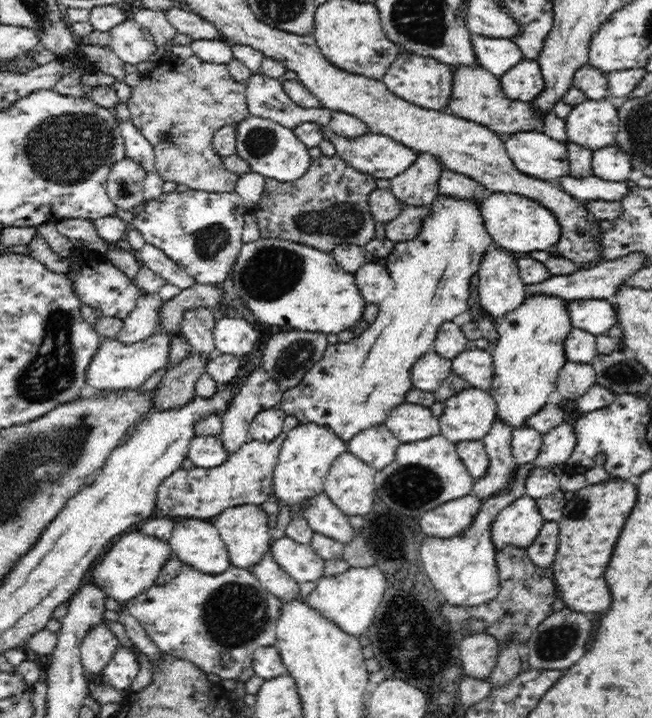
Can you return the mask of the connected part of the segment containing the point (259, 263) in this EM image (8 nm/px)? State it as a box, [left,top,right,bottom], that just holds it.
[232,238,367,335]

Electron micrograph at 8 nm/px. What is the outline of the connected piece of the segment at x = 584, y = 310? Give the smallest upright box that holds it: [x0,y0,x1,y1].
[567,299,617,335]

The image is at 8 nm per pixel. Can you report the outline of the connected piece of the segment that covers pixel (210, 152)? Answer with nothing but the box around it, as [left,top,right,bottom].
[127,55,249,192]

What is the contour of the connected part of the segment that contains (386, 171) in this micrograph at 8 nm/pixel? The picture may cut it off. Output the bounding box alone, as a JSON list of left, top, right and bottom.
[320,124,419,180]

